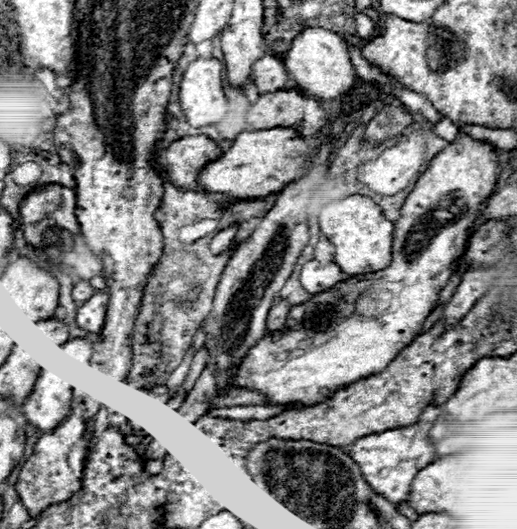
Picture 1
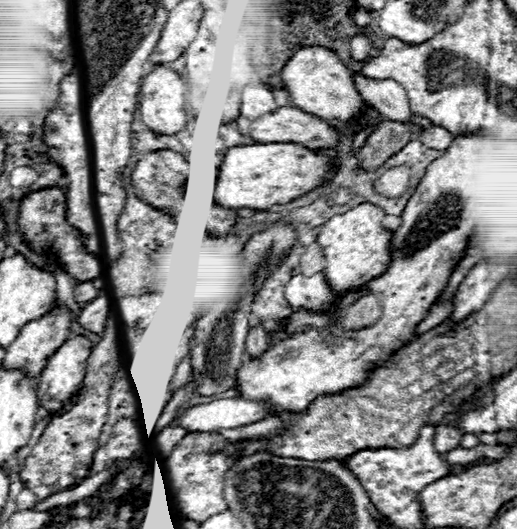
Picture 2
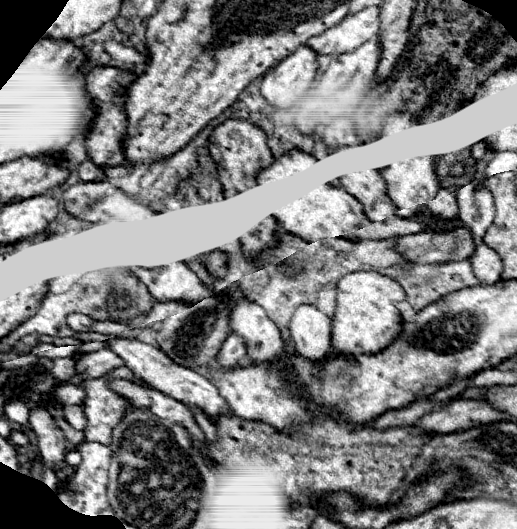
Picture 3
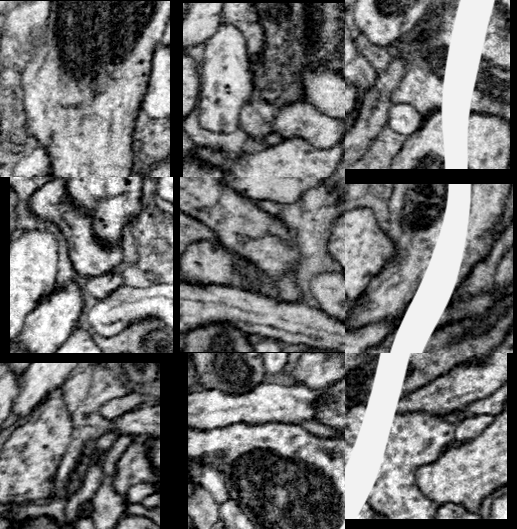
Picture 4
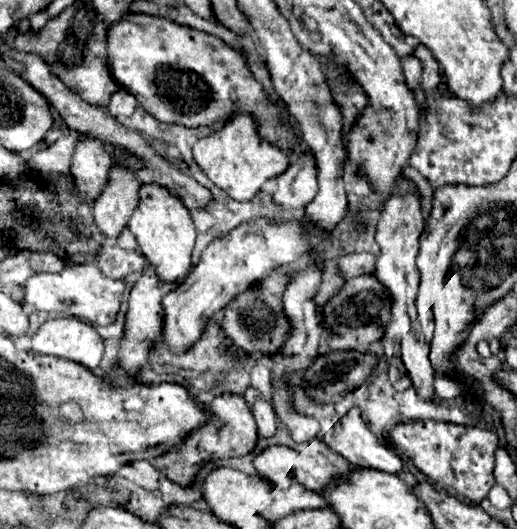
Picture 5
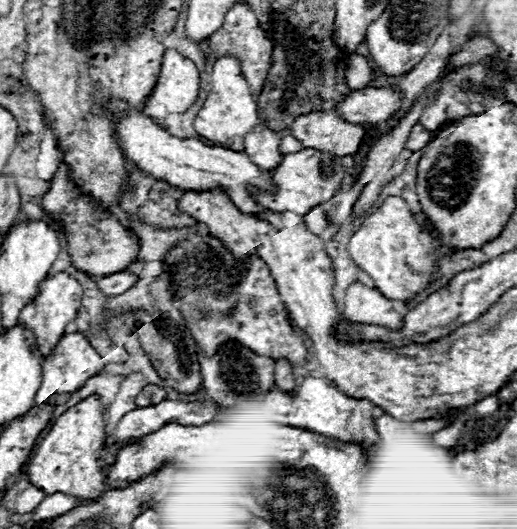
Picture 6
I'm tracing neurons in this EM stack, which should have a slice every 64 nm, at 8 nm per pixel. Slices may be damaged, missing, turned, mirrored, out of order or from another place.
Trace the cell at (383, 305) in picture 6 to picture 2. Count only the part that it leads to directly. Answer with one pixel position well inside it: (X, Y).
(313, 293)

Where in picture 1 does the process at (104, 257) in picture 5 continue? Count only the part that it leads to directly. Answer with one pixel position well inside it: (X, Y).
(269, 74)

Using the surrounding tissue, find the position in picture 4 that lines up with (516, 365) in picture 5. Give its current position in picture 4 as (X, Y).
(123, 523)

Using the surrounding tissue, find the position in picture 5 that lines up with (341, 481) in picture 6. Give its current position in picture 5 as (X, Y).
(477, 208)

